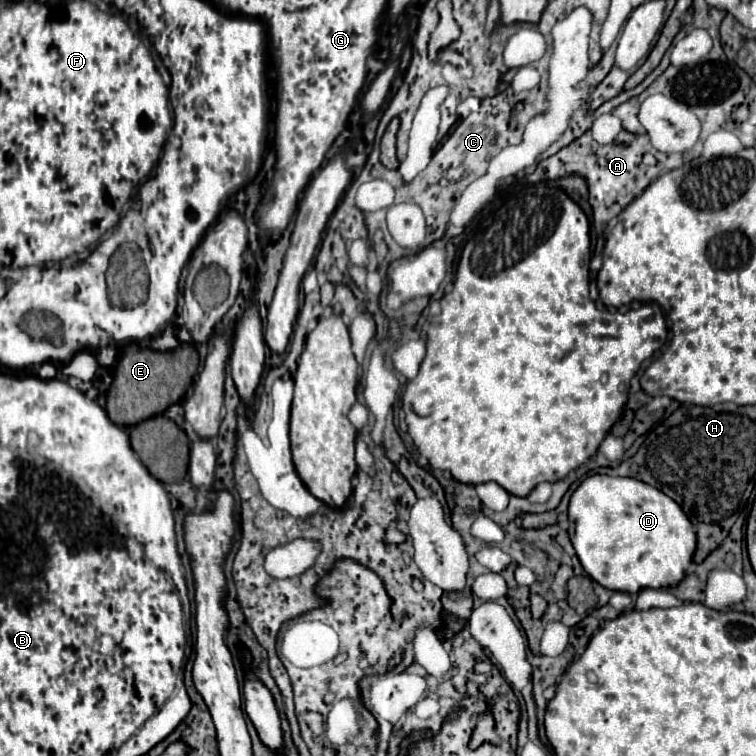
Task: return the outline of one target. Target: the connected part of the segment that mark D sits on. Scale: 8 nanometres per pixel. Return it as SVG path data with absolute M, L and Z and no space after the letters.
M593 474L585 478L571 494L569 520L573 524L571 542L583 570L603 588L617 592L635 594L641 588L661 588L679 584L685 576L685 568L691 564L697 546L695 530L679 508L679 504L657 488L635 478L617 478L607 474Z

